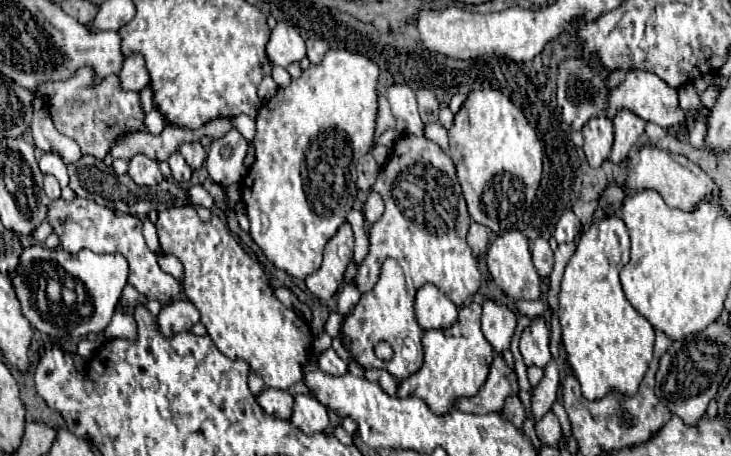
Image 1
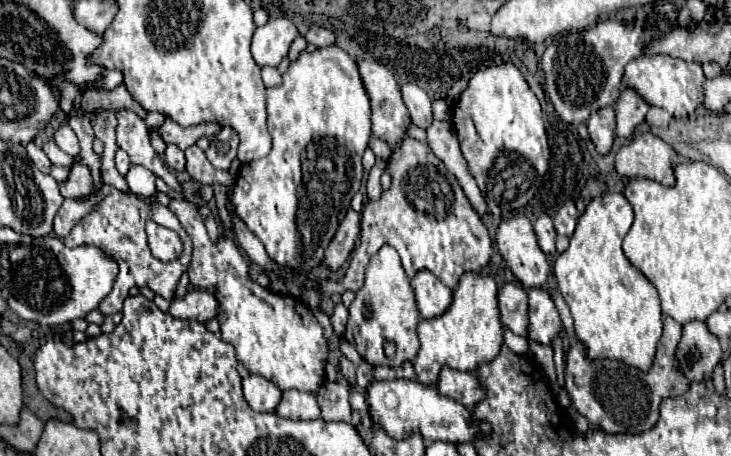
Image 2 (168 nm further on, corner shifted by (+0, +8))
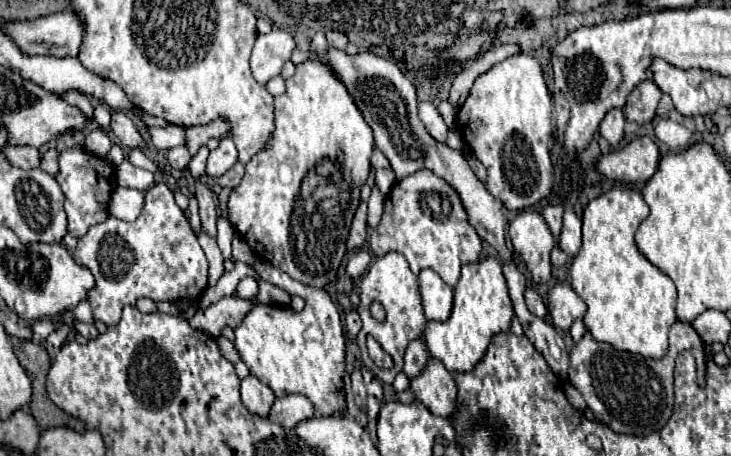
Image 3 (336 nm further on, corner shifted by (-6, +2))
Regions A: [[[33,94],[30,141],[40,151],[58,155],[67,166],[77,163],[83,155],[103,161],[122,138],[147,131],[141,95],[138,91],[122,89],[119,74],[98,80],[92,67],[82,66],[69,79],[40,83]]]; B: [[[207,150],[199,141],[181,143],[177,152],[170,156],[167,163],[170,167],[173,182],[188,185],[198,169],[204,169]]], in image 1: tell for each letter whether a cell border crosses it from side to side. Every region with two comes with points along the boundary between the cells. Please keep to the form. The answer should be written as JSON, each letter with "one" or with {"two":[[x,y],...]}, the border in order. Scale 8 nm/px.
{"A":{"two":[[35,96],[38,95],[44,101],[53,126],[69,136],[83,154]]},"B":{"two":[[177,152],[181,154],[182,158],[194,172]]}}

